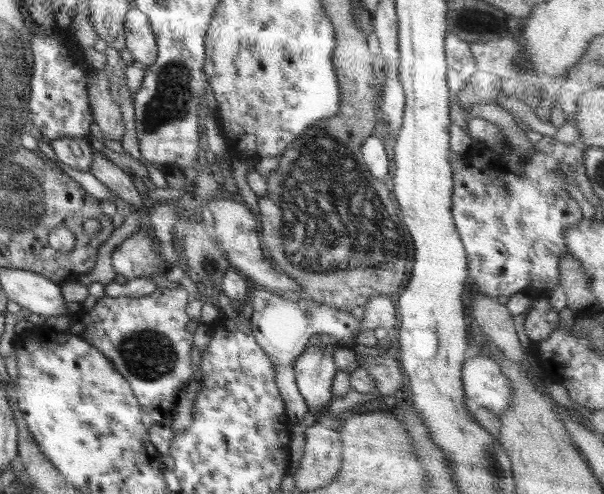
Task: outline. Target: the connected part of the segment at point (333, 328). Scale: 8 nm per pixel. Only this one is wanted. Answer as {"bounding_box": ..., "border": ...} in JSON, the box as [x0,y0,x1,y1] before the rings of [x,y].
{"bounding_box":[246,279,360,427],"border":[[[246,279],[248,287],[248,300],[252,303],[253,313],[251,317],[251,331],[258,342],[258,345],[270,355],[272,367],[276,371],[276,385],[280,391],[280,395],[285,403],[286,417],[290,420],[291,427],[297,422],[304,419],[304,416],[309,411],[306,400],[302,397],[298,386],[296,385],[294,362],[299,354],[302,354],[305,348],[310,345],[311,341],[317,338],[320,333],[327,333],[336,340],[344,343],[353,343],[352,336],[360,324],[360,319],[354,317],[350,312],[342,311],[340,308],[332,307],[330,305],[318,304],[312,299],[303,298],[301,301],[296,299],[286,299],[275,291],[268,290],[263,286],[256,284],[254,281]]]}

